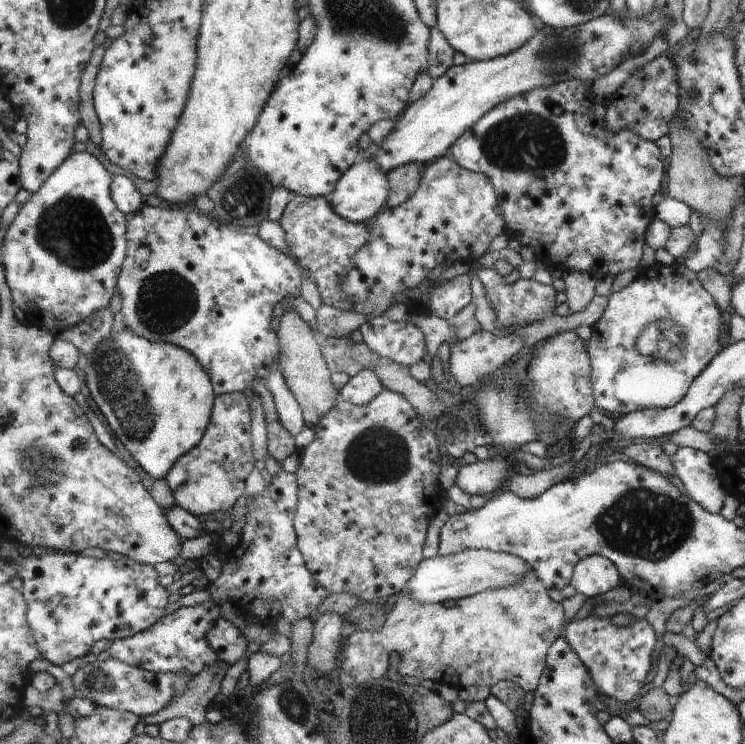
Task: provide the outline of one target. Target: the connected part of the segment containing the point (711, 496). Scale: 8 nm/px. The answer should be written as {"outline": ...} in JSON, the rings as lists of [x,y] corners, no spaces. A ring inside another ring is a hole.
{"outline":[[[678,447],[669,459],[674,475],[682,480],[692,499],[701,504],[702,509],[712,514],[720,514],[728,494],[720,484],[713,458],[690,447]]]}

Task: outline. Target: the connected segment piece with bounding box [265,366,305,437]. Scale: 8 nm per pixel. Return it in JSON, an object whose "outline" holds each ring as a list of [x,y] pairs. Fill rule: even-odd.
{"outline":[[[270,366],[265,385],[272,392],[272,396],[274,396],[278,420],[293,437],[298,436],[298,432],[305,427],[303,414],[300,410],[300,405],[296,402],[292,392],[290,392],[279,367]]]}

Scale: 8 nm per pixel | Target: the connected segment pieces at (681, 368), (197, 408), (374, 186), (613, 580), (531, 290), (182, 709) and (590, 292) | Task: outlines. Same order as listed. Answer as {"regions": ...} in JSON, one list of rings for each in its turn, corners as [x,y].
{"regions":[[[[657,262],[654,266],[641,270],[633,282],[609,296],[608,305],[603,314],[591,327],[592,336],[587,341],[588,346],[586,346],[586,352],[589,352],[589,358],[593,361],[594,396],[597,398],[599,411],[603,411],[609,417],[617,417],[628,414],[629,412],[636,412],[638,409],[664,409],[673,407],[674,404],[681,402],[688,394],[689,388],[696,381],[697,376],[726,348],[726,344],[728,344],[724,340],[724,328],[726,326],[728,326],[726,316],[722,316],[722,310],[718,308],[717,302],[709,292],[706,292],[705,287],[698,280],[697,273],[693,270],[676,262],[673,262],[671,265],[664,265]]],[[[125,327],[94,350],[85,372],[91,395],[106,417],[111,432],[154,478],[167,478],[182,456],[200,446],[205,439],[218,394],[213,377],[190,350],[168,342],[154,342]]],[[[365,156],[358,164],[354,164],[344,175],[334,188],[330,196],[329,204],[338,216],[350,220],[350,222],[362,222],[369,224],[376,218],[378,210],[384,206],[386,196],[390,194],[390,184],[386,182],[386,176],[382,174],[382,168],[376,164],[376,160],[370,156]]],[[[586,556],[573,569],[571,585],[587,598],[594,598],[618,586],[618,571],[617,565],[606,557]]],[[[479,268],[477,276],[486,290],[487,300],[494,308],[496,320],[495,325],[499,328],[524,326],[524,323],[532,324],[536,320],[542,320],[546,316],[552,316],[552,308],[556,306],[554,298],[554,287],[540,284],[537,280],[518,279],[516,282],[506,282],[506,278],[492,268]]],[[[222,660],[218,662],[216,668],[206,668],[202,674],[190,680],[190,686],[188,686],[190,688],[190,694],[180,694],[168,708],[144,718],[143,722],[147,725],[161,725],[173,718],[189,718],[195,725],[206,722],[206,711],[215,703],[216,698],[222,692],[222,679],[226,676],[228,668],[230,668],[230,665]]],[[[563,271],[561,277],[566,283],[566,303],[570,310],[582,312],[597,294],[596,279],[589,272],[580,271]]]]}

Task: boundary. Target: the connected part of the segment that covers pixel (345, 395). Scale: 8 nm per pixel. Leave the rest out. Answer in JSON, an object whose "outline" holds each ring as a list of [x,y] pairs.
{"outline":[[[362,369],[358,374],[351,376],[350,380],[339,390],[340,400],[354,405],[365,405],[384,389],[385,386],[378,380],[374,371]]]}

